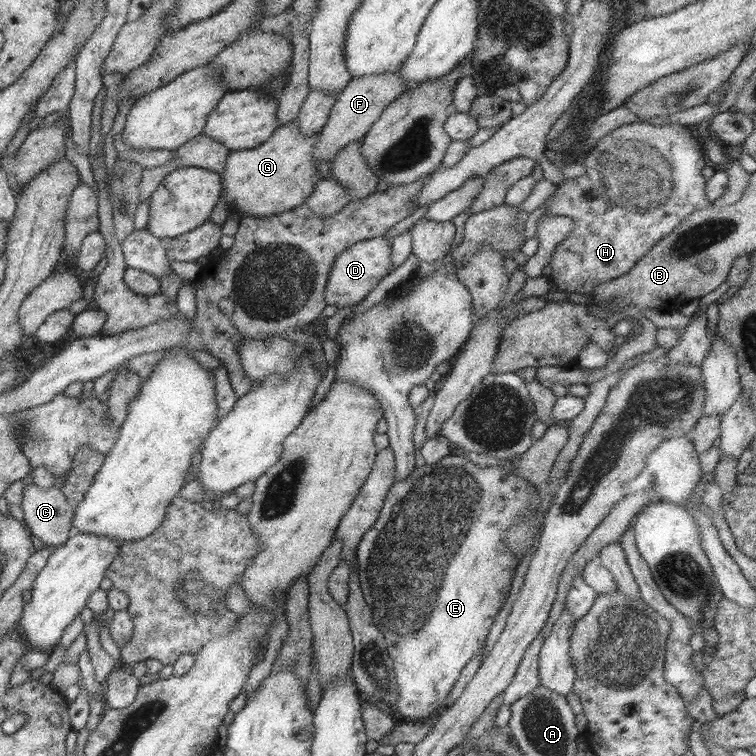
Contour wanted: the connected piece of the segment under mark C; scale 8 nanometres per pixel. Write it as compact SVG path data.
M27 484L23 488L20 508L23 512L23 520L27 524L32 537L39 538L44 546L61 546L73 532L71 517L74 513L72 507L63 496L63 492L54 485L43 490L35 484Z

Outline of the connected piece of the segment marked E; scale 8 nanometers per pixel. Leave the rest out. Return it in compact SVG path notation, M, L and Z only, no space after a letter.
M449 454L436 464L423 464L415 468L405 480L394 481L387 492L381 513L371 528L363 534L356 546L356 564L360 589L363 600L371 608L371 624L375 624L384 636L386 644L392 652L394 680L396 681L396 709L394 715L399 720L421 722L431 719L431 714L438 713L442 708L451 688L461 675L461 670L473 656L479 654L484 647L485 636L489 631L495 614L505 602L505 593L509 592L510 578L517 566L517 559L513 552L509 552L505 542L505 531L509 525L517 523L529 511L529 499L537 489L535 484L513 476L512 470L499 469L497 466L480 468L472 464L463 455Z

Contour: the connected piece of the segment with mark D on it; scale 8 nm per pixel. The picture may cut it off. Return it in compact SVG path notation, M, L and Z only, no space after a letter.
M383 237L357 241L337 254L331 264L327 283L325 283L325 291L323 291L325 304L341 309L343 306L356 305L361 302L368 292L377 286L383 276L393 270L390 268L389 254L390 240Z

